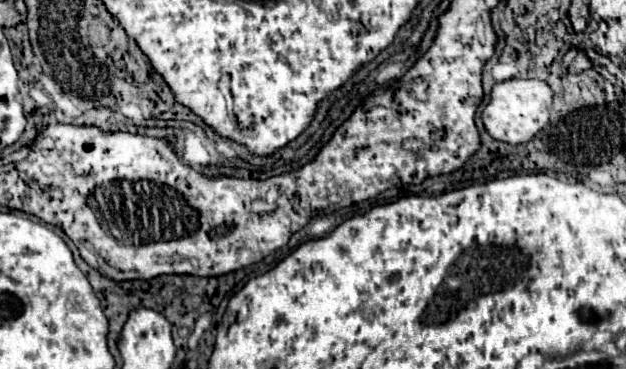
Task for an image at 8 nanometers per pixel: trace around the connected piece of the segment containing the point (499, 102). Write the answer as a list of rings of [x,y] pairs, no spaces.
[[[507,79],[493,85],[491,101],[487,103],[481,119],[487,133],[493,139],[519,145],[533,139],[533,135],[547,125],[551,101],[553,101],[553,93],[547,83],[539,79]]]

